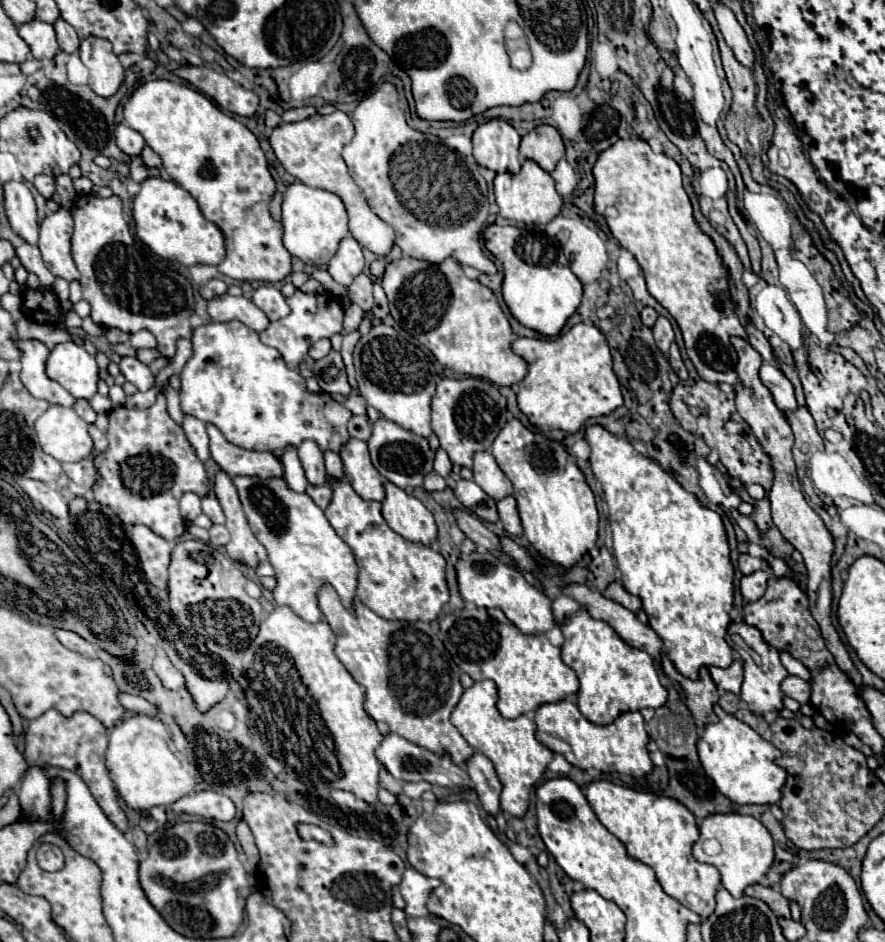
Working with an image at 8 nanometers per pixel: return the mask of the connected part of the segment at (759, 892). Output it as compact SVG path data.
M755 883L755 885L749 885L749 887L745 889L745 895L757 897L757 899L765 901L765 903L773 909L773 913L775 913L777 917L791 917L791 913L789 913L789 899L785 899L785 897L783 897L777 889L773 889L773 887L765 887L765 885Z

